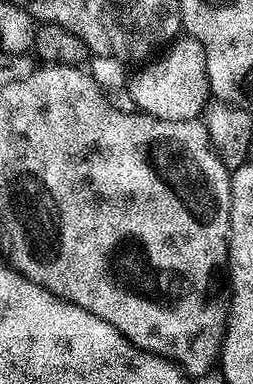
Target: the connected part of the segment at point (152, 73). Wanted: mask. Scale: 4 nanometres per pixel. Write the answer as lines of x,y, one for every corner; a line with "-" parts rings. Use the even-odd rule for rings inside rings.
174,39
164,54
134,71
137,72
130,77
127,89
138,112
154,115
163,121
187,121
198,118
211,102
207,61
194,39

